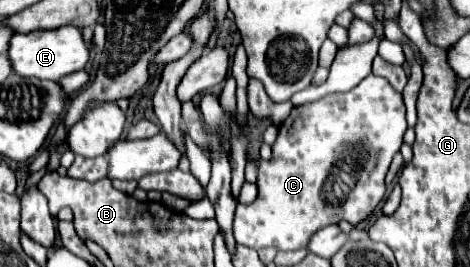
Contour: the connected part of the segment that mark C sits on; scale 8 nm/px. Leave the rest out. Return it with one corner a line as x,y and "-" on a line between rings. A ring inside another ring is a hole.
369,74
363,78
355,88
349,92
341,94
327,94
321,100
315,100
311,104
303,104
291,110
291,114
285,118
285,122
279,124
279,134
275,144
271,146
273,154
269,160
254,158
248,154
247,161
257,162
257,188
259,196
253,204
245,205
238,203
235,210
235,220
233,220
233,236
239,244
253,246
255,250
263,246
275,246
277,250
299,250
305,248
309,238
329,226
337,224
341,220
347,220
349,224
359,224
365,220
375,206
383,200
385,196
385,174
389,170
389,164
393,156
399,152
403,144
403,134
407,130
407,120
405,120
405,104
399,92
393,90
393,86
375,74
-
347,148
359,148
363,156
363,166
357,168
357,182
353,182
349,188
333,188
333,168
335,162
341,158
343,150

